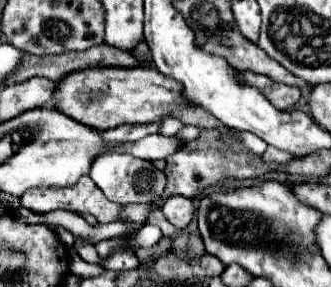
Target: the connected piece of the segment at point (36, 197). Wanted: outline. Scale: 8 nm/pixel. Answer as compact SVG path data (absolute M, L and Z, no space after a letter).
M83 178L73 188L51 188L51 190L27 190L21 196L21 206L33 210L37 214L45 214L49 210L73 210L81 214L93 214L99 222L117 222L123 206L109 202L103 198L103 192L91 182L91 178Z

